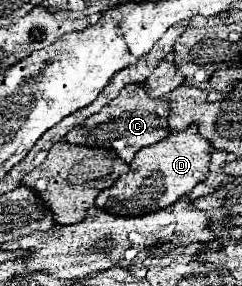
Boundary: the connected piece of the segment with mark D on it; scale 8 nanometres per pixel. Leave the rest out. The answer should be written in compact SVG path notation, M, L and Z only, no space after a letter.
M195 125L185 131L171 133L155 145L143 147L143 151L139 151L131 161L129 173L121 175L113 187L101 191L95 205L117 215L145 215L155 209L169 207L207 177L211 151L213 145L197 133Z

